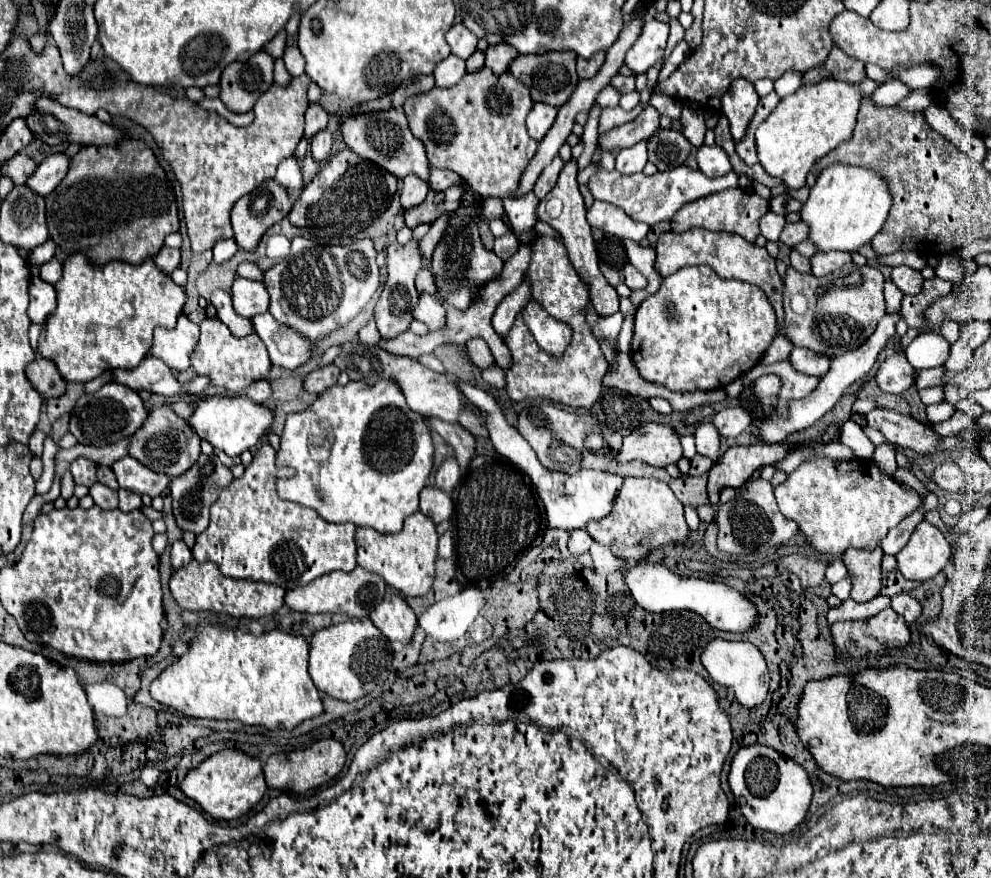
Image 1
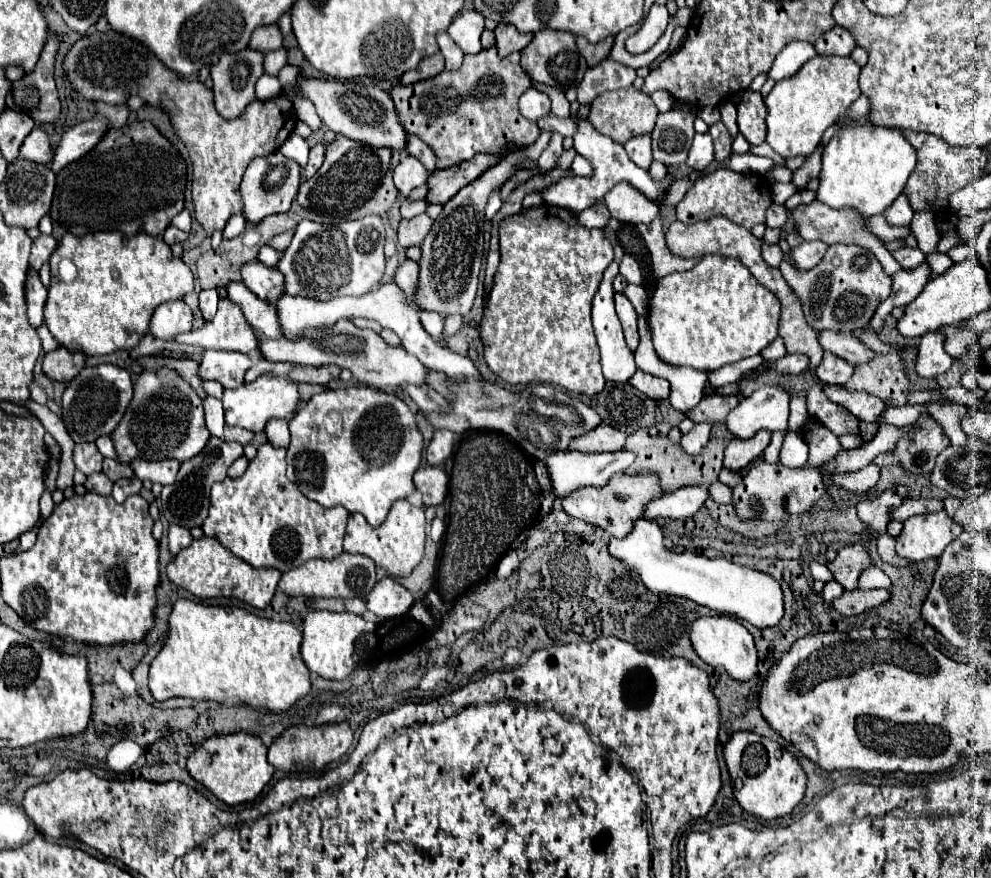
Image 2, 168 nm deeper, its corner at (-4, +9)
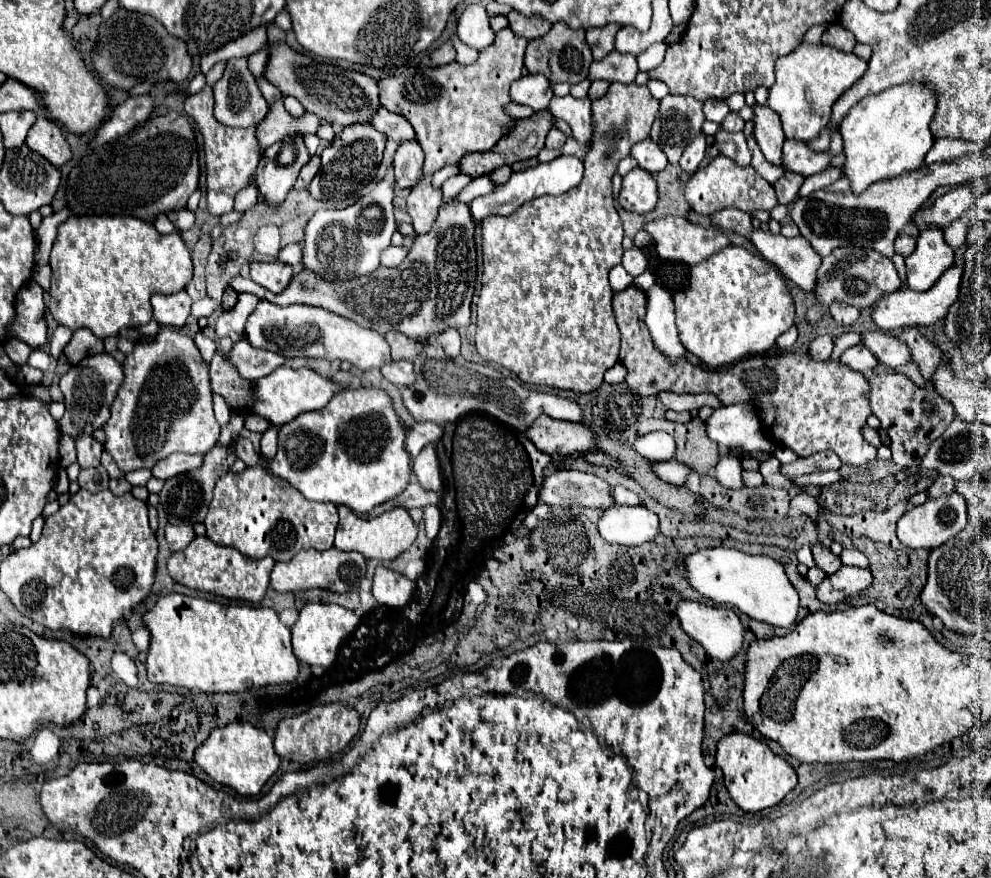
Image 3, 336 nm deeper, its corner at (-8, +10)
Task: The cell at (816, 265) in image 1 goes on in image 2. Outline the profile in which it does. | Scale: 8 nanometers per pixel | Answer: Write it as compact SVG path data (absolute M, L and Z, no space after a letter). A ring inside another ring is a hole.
M817 240L817 242L803 242L801 246L791 250L791 262L797 268L801 268L801 270L811 270L813 266L817 266L823 260L827 248L829 246L825 242L821 242L821 240Z

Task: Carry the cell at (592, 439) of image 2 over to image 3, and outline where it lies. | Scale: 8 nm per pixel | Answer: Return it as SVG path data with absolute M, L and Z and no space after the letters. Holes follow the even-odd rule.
M539 417L525 429L525 435L535 443L539 451L547 455L573 455L595 449L593 431L573 421Z

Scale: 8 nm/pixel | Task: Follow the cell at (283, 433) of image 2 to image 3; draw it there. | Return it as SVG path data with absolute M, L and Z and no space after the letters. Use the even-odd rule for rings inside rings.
M269 427L261 437L261 449L259 455L265 459L271 459L277 451L277 427Z

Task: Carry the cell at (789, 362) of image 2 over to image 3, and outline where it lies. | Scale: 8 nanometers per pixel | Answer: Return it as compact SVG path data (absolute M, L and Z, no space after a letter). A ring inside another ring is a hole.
M821 335L815 337L809 345L809 353L813 355L813 359L829 359L833 353L833 345L835 345L835 337L833 335Z

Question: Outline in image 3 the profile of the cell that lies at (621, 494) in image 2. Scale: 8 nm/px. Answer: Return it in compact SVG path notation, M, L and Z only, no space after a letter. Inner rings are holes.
M557 469L543 479L537 497L547 505L579 505L589 509L611 507L611 487L593 473Z

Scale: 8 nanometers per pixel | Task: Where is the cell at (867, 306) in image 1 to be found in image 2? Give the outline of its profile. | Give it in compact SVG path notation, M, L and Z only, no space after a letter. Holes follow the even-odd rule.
M833 244L829 246L825 258L821 264L817 264L811 270L799 270L789 262L789 246L781 246L783 250L783 262L779 266L785 282L791 286L791 290L799 296L803 312L811 314L811 302L813 302L813 320L807 320L811 328L817 332L821 330L833 330L833 332L845 332L853 334L855 330L865 328L881 298L885 300L891 294L891 278L885 276L879 260L863 246L857 244Z

